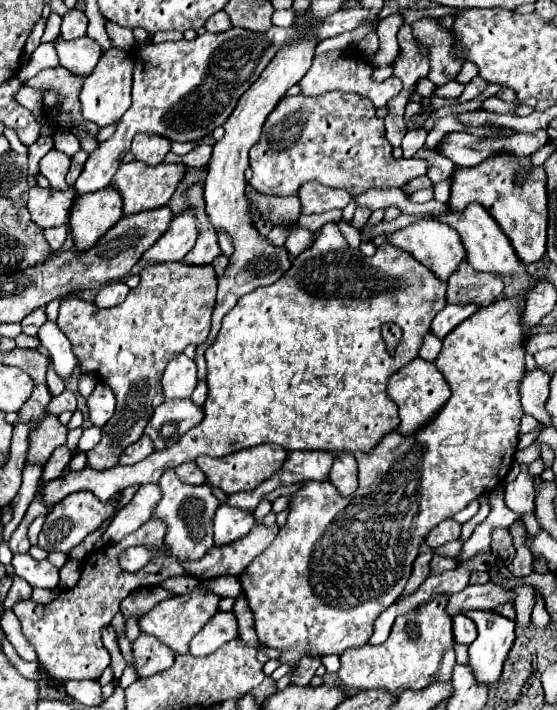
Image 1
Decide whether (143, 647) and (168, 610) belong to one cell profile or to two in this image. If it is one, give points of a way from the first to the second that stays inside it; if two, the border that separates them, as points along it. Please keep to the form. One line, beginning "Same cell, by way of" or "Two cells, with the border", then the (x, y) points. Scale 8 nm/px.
Two cells, with the border (141, 633), (154, 636), (154, 638), (157, 638), (162, 644), (164, 644), (164, 646), (170, 648), (170, 650), (172, 650), (172, 652), (175, 655)

